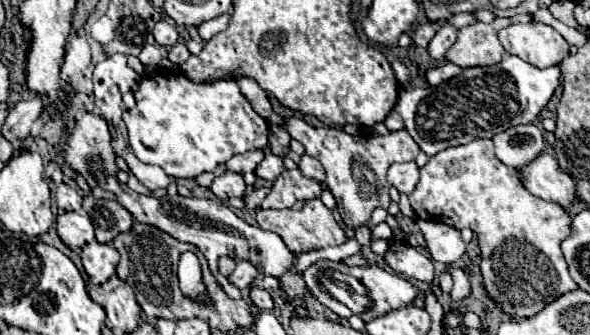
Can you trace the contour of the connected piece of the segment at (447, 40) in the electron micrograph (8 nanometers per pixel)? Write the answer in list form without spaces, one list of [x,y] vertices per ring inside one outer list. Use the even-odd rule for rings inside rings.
[[[448,23],[442,25],[442,29],[434,35],[434,39],[430,41],[428,45],[428,55],[434,59],[434,61],[442,61],[446,51],[450,49],[450,45],[454,45],[456,41],[456,29]]]

